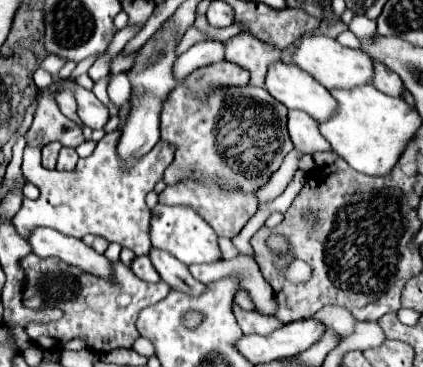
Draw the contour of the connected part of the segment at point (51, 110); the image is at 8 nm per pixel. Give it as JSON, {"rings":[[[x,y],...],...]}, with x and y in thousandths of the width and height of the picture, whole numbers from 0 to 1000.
{"rings":[[[135,213],[135,218],[125,223],[125,234],[106,240],[97,256],[87,256],[87,267],[83,267],[83,289],[87,289],[87,294],[83,294],[78,338],[73,338],[69,360],[64,360],[64,392],[78,392],[78,398],[106,398],[106,392],[116,392],[116,387],[139,381],[149,398],[182,403],[187,392],[196,392],[196,387],[201,387],[201,371],[191,365],[187,343],[182,343],[182,338],[173,338],[163,322],[144,316],[144,305],[139,305],[139,294],[135,294],[135,278],[130,278],[130,251],[139,245],[144,223],[158,223],[158,218]]]}

